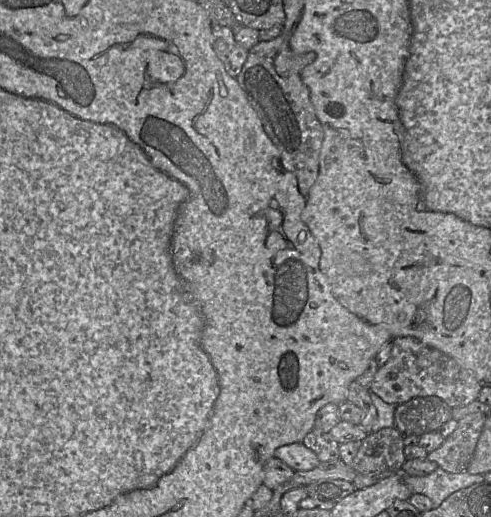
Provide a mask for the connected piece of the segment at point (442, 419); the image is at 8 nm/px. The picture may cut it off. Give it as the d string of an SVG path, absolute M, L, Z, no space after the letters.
M436 396L415 397L395 408L394 427L405 437L441 430L451 420L452 408Z

